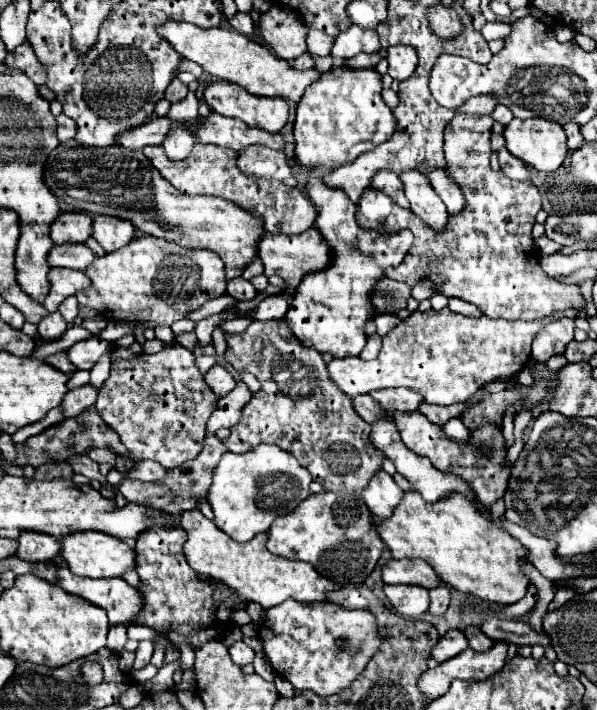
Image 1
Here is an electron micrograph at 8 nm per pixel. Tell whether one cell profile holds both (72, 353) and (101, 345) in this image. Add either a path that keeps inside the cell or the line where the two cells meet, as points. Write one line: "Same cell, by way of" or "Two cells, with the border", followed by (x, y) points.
Same cell, by way of (93, 354)

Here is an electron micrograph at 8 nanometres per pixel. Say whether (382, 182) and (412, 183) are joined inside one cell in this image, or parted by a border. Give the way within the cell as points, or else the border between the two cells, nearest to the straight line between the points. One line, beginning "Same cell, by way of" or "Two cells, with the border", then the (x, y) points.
Two cells, with the border (398, 175), (398, 177), (401, 179), (402, 189), (404, 190), (405, 196), (407, 197), (407, 200), (409, 200), (410, 209)

